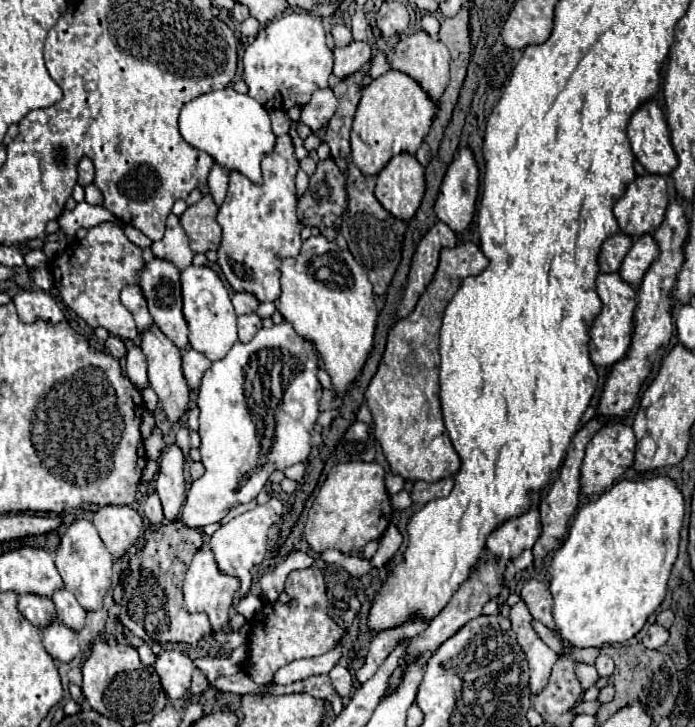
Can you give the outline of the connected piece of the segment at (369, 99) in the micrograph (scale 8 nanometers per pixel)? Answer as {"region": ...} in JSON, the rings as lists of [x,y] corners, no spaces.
{"region":[[[390,69],[382,77],[372,79],[372,83],[366,85],[362,91],[362,99],[358,103],[352,125],[352,163],[362,171],[362,175],[376,175],[394,155],[414,155],[416,149],[422,145],[436,117],[436,111],[438,105],[430,101],[422,87],[406,73]]]}

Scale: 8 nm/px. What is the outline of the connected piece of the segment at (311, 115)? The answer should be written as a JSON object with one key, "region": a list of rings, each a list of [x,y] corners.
{"region":[[[330,87],[326,89],[318,89],[314,91],[310,103],[306,103],[302,107],[302,117],[300,121],[304,125],[308,125],[314,133],[320,131],[322,127],[326,127],[326,123],[332,119],[332,115],[336,113],[336,107],[338,107],[338,101],[332,93]]]}

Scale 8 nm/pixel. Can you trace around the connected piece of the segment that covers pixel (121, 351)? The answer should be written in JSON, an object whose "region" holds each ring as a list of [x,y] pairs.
{"region":[[[112,335],[112,337],[106,341],[106,347],[108,347],[110,355],[116,357],[116,359],[120,359],[120,357],[126,355],[126,347],[124,347],[124,341],[122,341],[120,337],[114,337],[114,335]]]}

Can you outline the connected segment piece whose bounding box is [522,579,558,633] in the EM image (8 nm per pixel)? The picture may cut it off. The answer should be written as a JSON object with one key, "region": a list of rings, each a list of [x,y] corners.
{"region":[[[530,579],[524,583],[522,599],[528,603],[528,609],[536,621],[546,625],[552,633],[558,633],[558,627],[554,627],[552,619],[552,595],[548,589],[548,583]]]}

